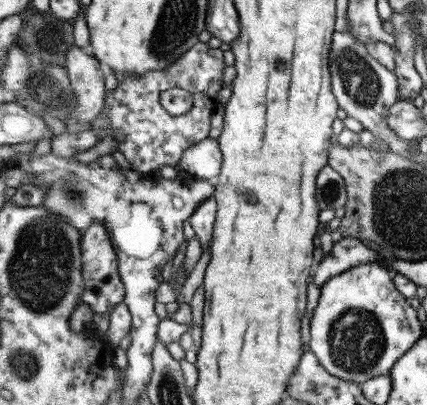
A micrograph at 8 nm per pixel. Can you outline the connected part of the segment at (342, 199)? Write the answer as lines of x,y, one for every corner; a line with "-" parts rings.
328,164
319,175
318,199
323,209
342,209
348,203
348,188
345,177

